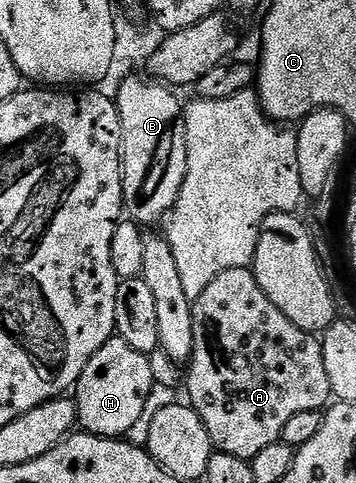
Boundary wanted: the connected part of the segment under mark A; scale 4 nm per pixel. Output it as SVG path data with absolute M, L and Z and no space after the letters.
M249 268L226 269L226 273L218 273L218 277L214 277L214 281L210 281L210 285L206 285L202 297L198 297L193 302L192 316L194 317L194 349L192 358L186 367L187 402L198 413L198 417L202 417L202 425L206 425L206 433L210 433L210 441L215 450L250 461L255 455L262 453L262 449L266 449L266 445L281 442L280 434L282 429L286 429L286 421L290 421L290 417L311 411L323 412L333 402L330 377L326 377L323 342L313 332L298 329L298 325L294 325L294 321L290 321L290 317L286 317L286 313L282 313L282 309L278 309L278 305L274 305L274 301L270 301L270 297L266 297L266 293L262 293L255 275Z

